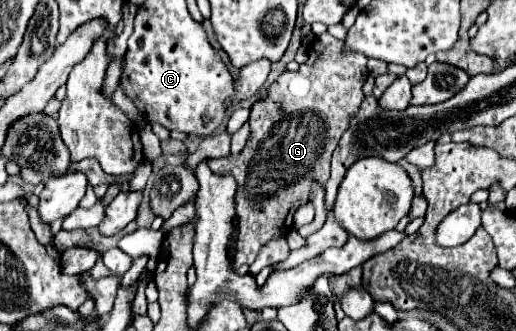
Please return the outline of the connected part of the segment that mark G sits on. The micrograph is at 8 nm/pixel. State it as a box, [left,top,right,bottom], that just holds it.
[208,33,368,270]

